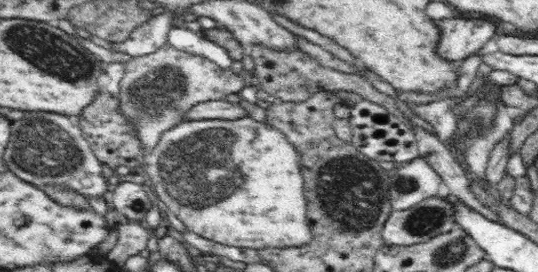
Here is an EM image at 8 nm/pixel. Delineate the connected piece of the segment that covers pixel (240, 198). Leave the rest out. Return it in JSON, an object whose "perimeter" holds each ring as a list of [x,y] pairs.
{"perimeter":[[[244,116],[243,118],[233,120],[202,119],[180,122],[178,125],[165,131],[152,151],[145,154],[141,173],[148,173],[148,177],[144,177],[144,179],[150,184],[156,199],[160,200],[159,208],[168,208],[172,214],[184,223],[188,231],[202,238],[220,243],[220,245],[251,248],[258,251],[264,248],[304,247],[304,245],[308,245],[312,241],[312,229],[310,229],[307,223],[308,201],[304,192],[304,177],[302,172],[300,172],[300,167],[302,167],[300,154],[296,151],[295,145],[289,142],[288,137],[281,131],[266,126],[264,122],[257,122],[252,118]]]}

